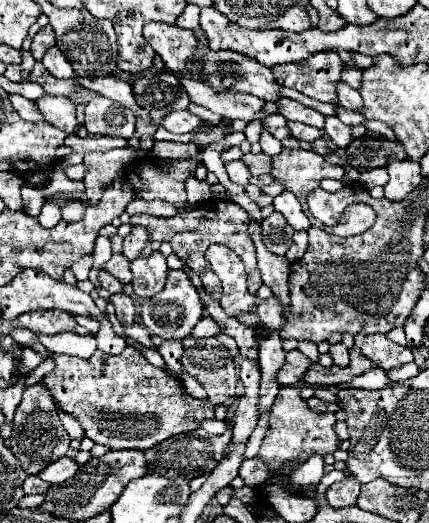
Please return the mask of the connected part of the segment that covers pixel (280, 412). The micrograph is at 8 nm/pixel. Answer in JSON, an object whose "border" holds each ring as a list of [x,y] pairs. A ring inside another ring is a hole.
{"border":[[[280,387],[280,393],[274,401],[272,413],[270,413],[270,427],[266,431],[266,437],[262,441],[262,447],[258,451],[258,459],[262,459],[270,473],[280,473],[286,467],[296,469],[306,459],[310,459],[314,453],[320,453],[326,457],[328,453],[334,453],[340,447],[340,439],[334,431],[336,417],[334,413],[316,413],[308,407],[308,403],[300,397],[300,391],[294,387]]]}

